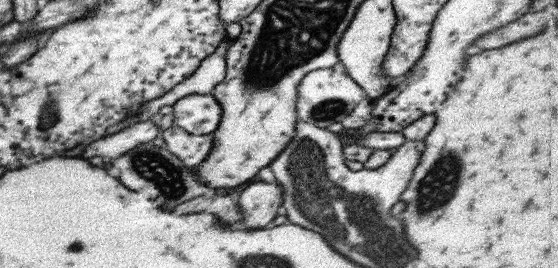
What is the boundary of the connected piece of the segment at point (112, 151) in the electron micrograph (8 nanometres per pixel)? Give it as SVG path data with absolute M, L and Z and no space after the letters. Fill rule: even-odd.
M147 119L136 122L116 133L103 136L101 139L90 143L81 157L102 157L108 164L110 159L123 155L127 150L139 144L152 142L161 132L157 119Z

